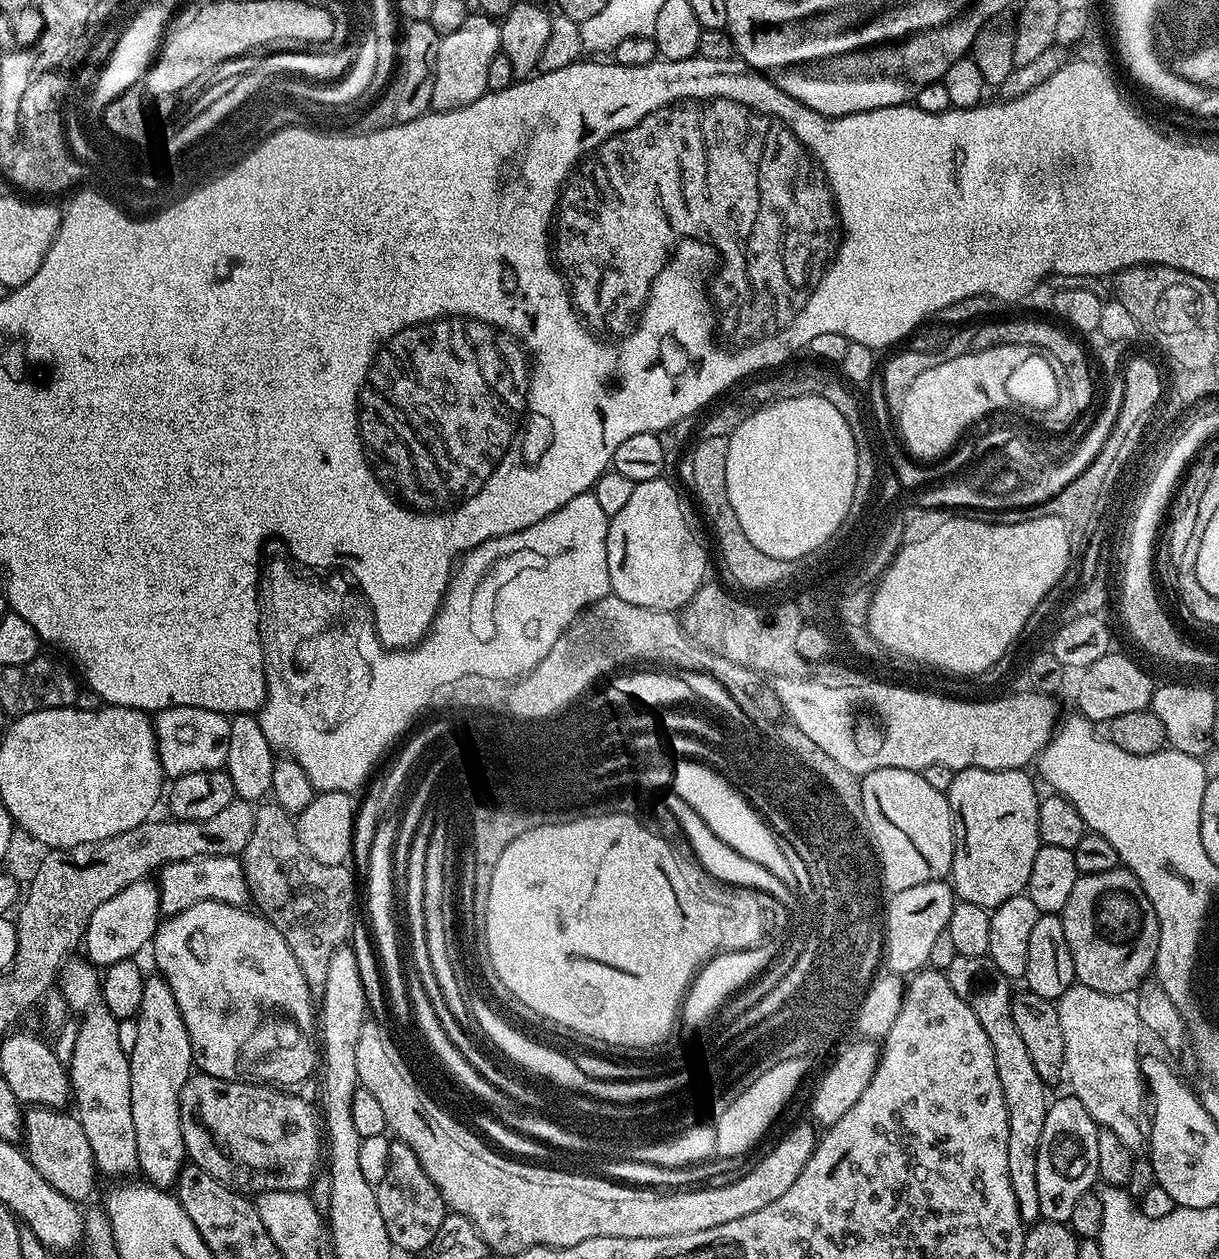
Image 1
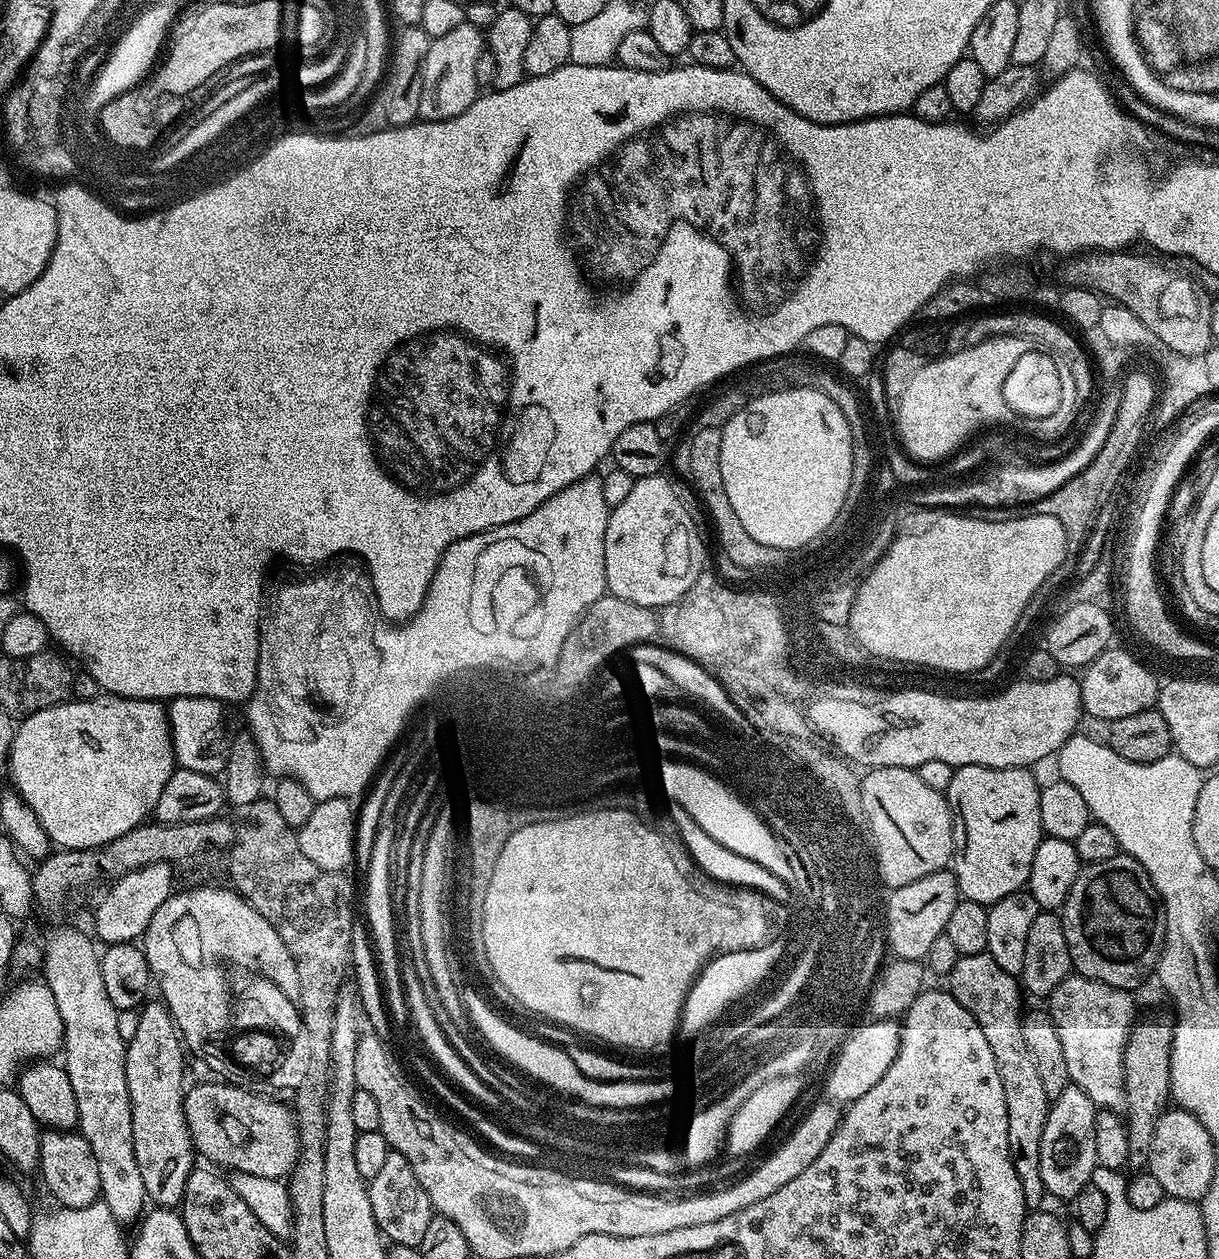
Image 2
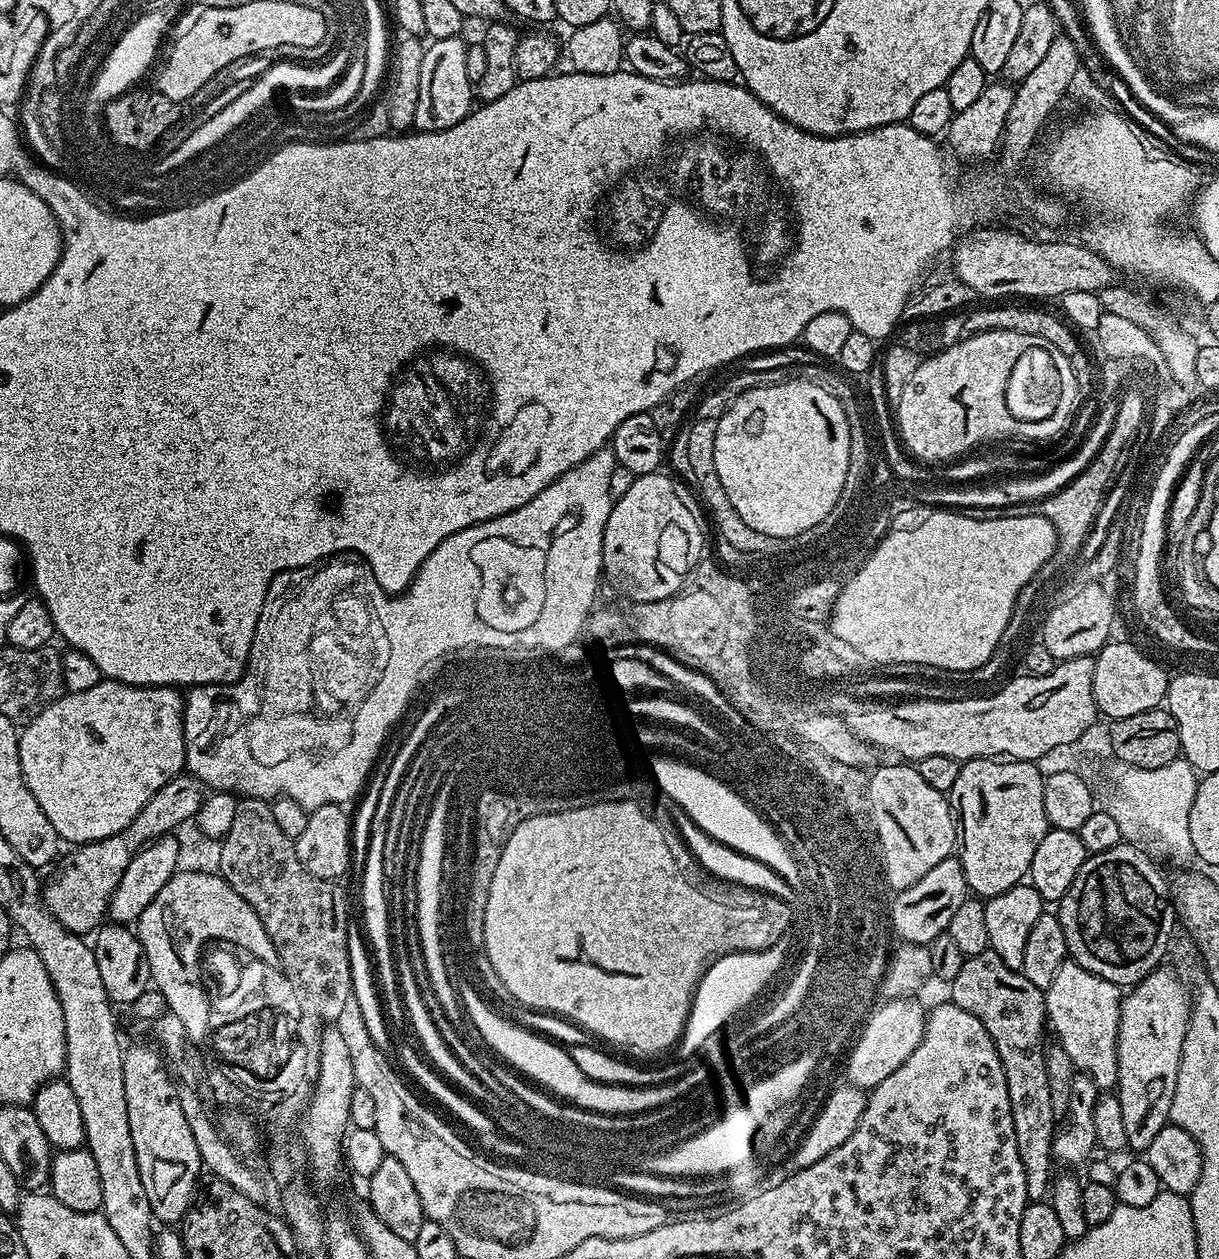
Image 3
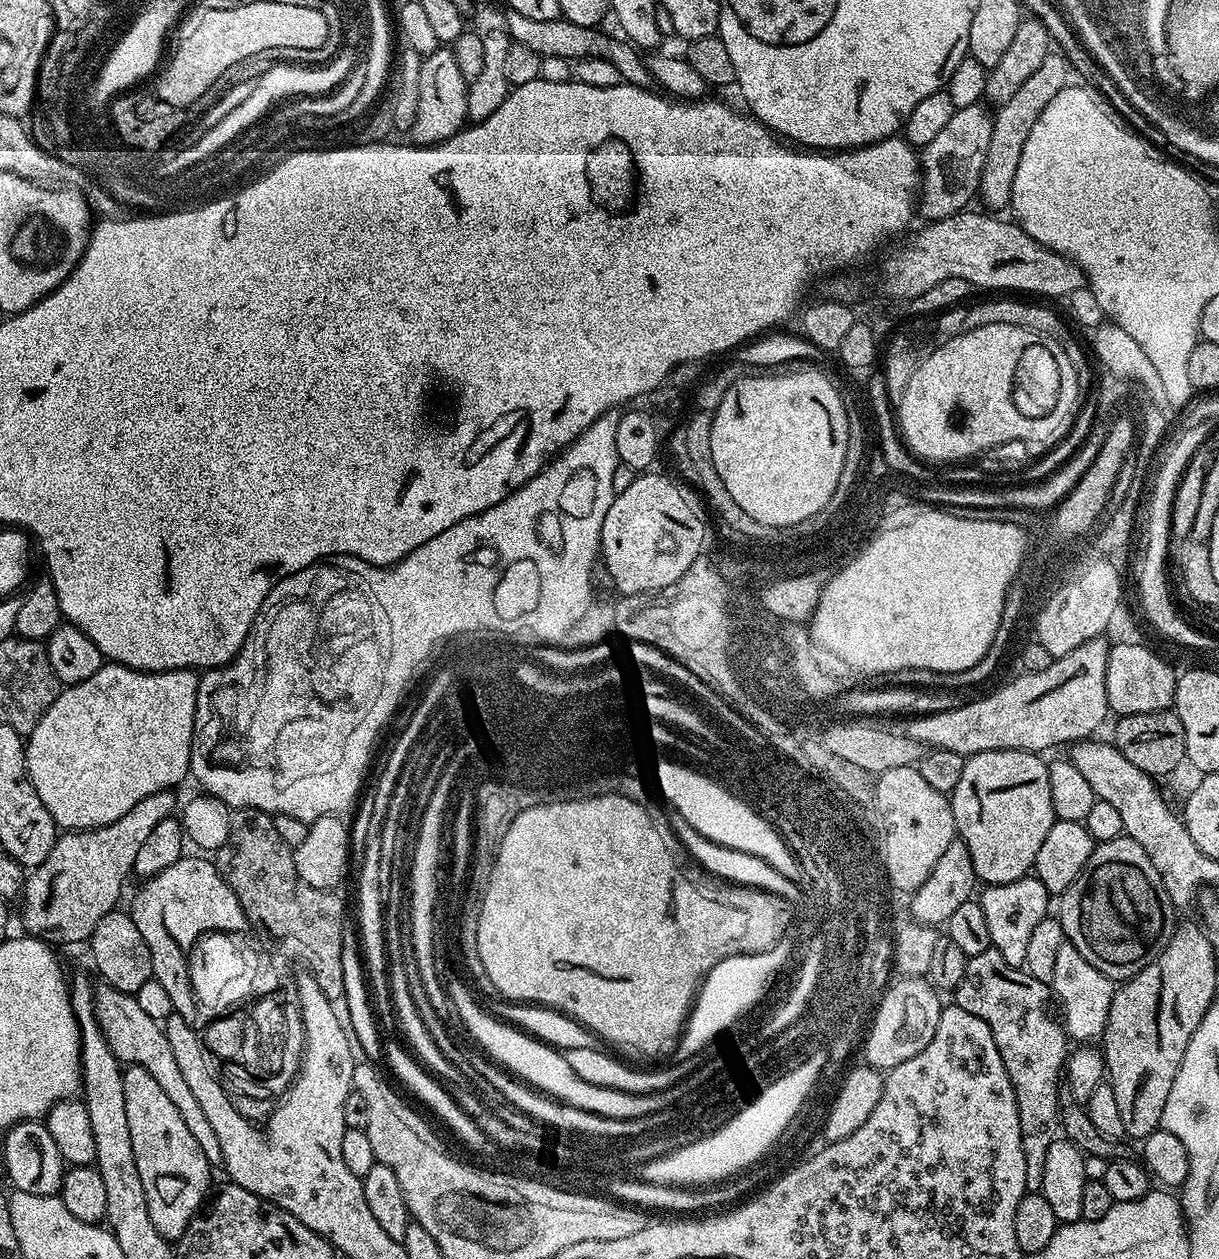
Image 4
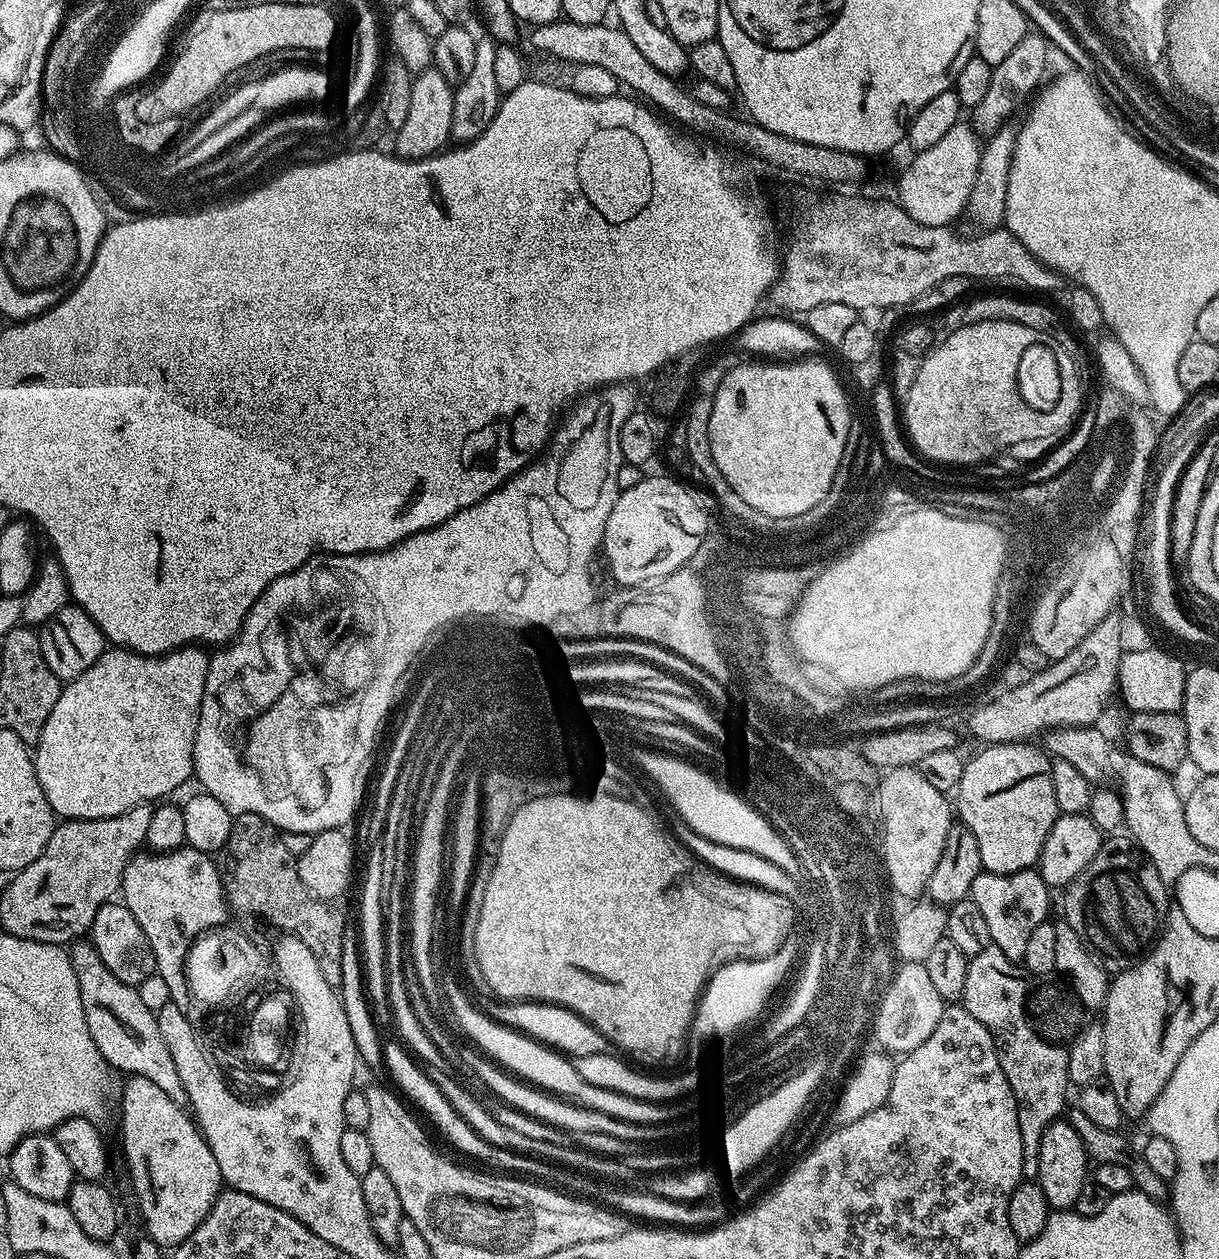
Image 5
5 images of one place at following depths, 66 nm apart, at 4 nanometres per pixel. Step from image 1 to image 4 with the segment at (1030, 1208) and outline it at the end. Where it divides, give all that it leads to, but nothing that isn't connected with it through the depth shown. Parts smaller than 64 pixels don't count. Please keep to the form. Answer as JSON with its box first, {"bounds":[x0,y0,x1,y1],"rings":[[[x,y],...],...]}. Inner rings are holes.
{"bounds":[954,947,1070,1190],"rings":[[[994,947],[982,950],[982,954],[977,956],[969,956],[966,974],[962,974],[962,982],[958,982],[958,986],[954,989],[954,1003],[962,1010],[970,1010],[974,1018],[982,1018],[982,1022],[990,1026],[990,1034],[994,1034],[994,1046],[998,1046],[998,1054],[1002,1054],[1002,1066],[1006,1066],[1006,1074],[1014,1086],[1018,1122],[1022,1130],[1026,1182],[1028,1188],[1032,1190],[1040,1187],[1042,1166],[1046,1166],[1046,1150],[1050,1150],[1053,1140],[1058,1136],[1062,1073],[1070,1051],[1063,1027],[1057,1021],[1055,1024],[1051,1014],[1048,1013],[1048,1000],[1050,1004],[1050,988],[1045,981],[1034,978],[1024,968],[1010,966],[1010,962],[1006,962],[1006,958],[1002,958],[1002,954],[998,954],[998,950]]]}

